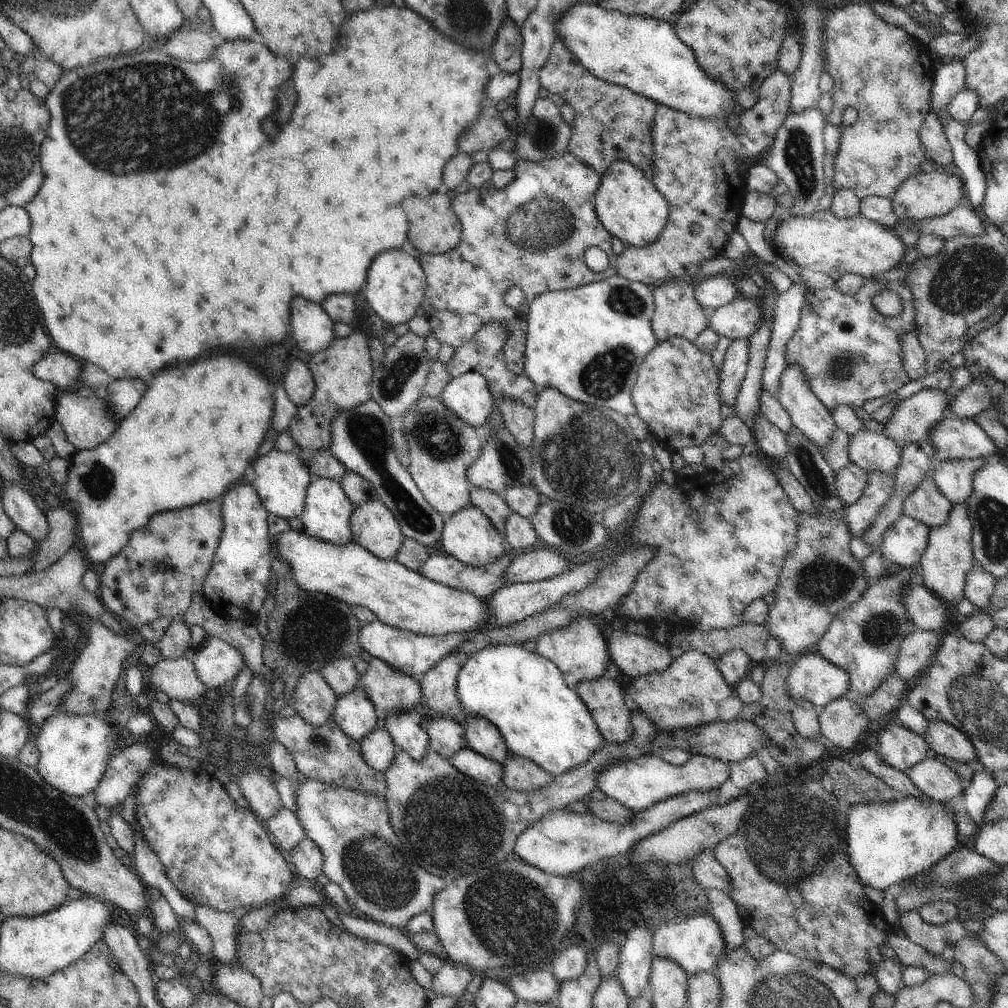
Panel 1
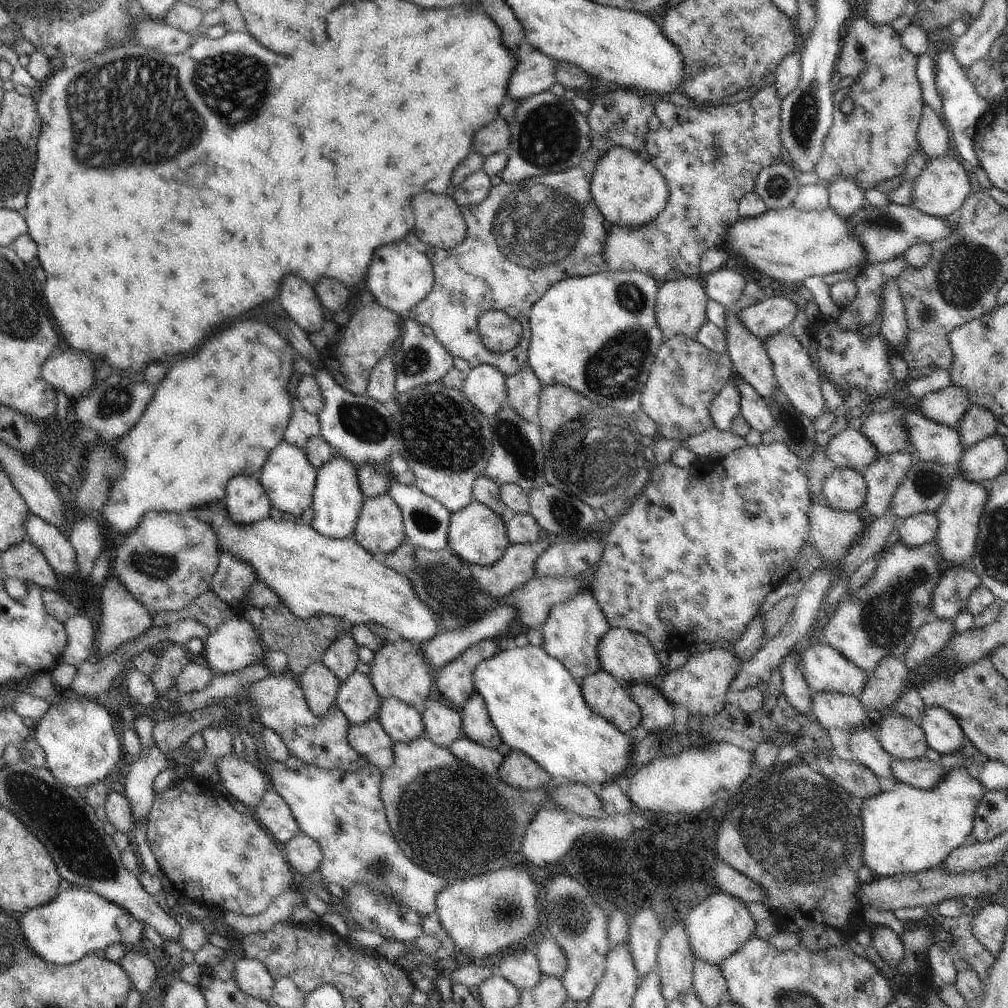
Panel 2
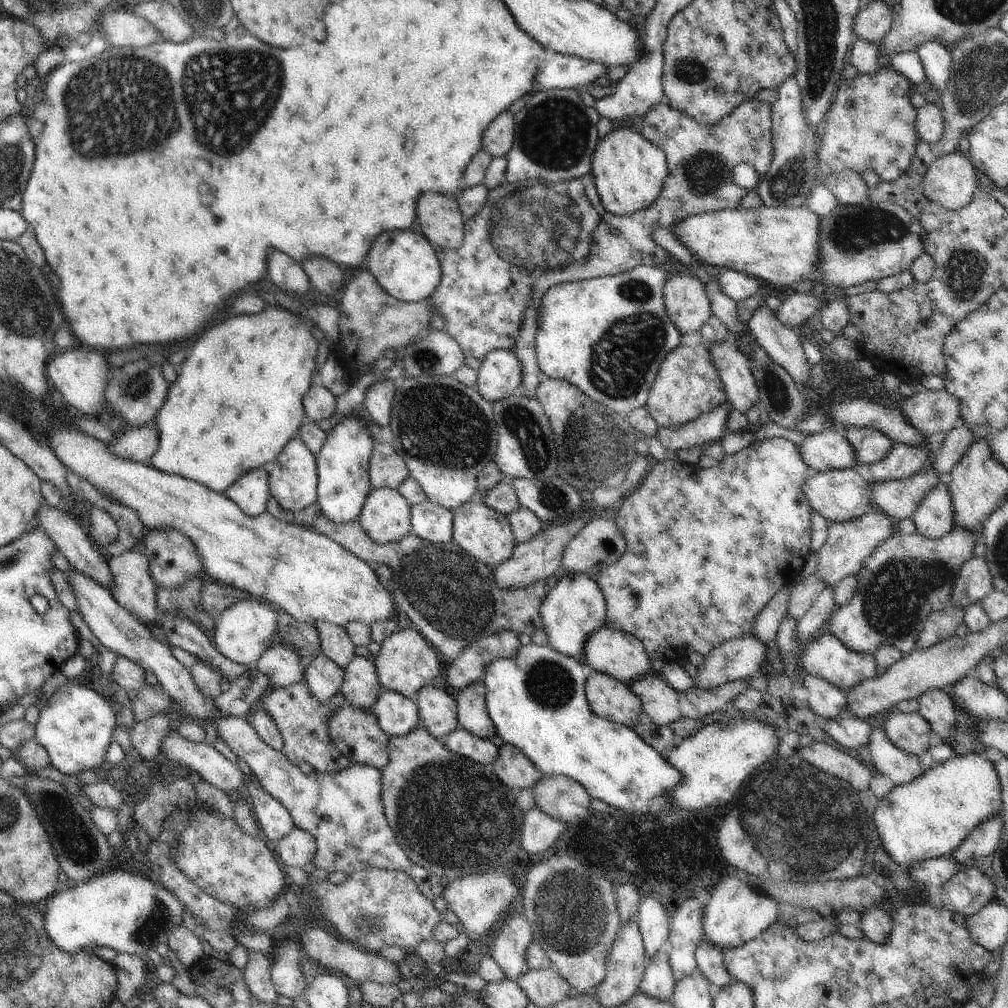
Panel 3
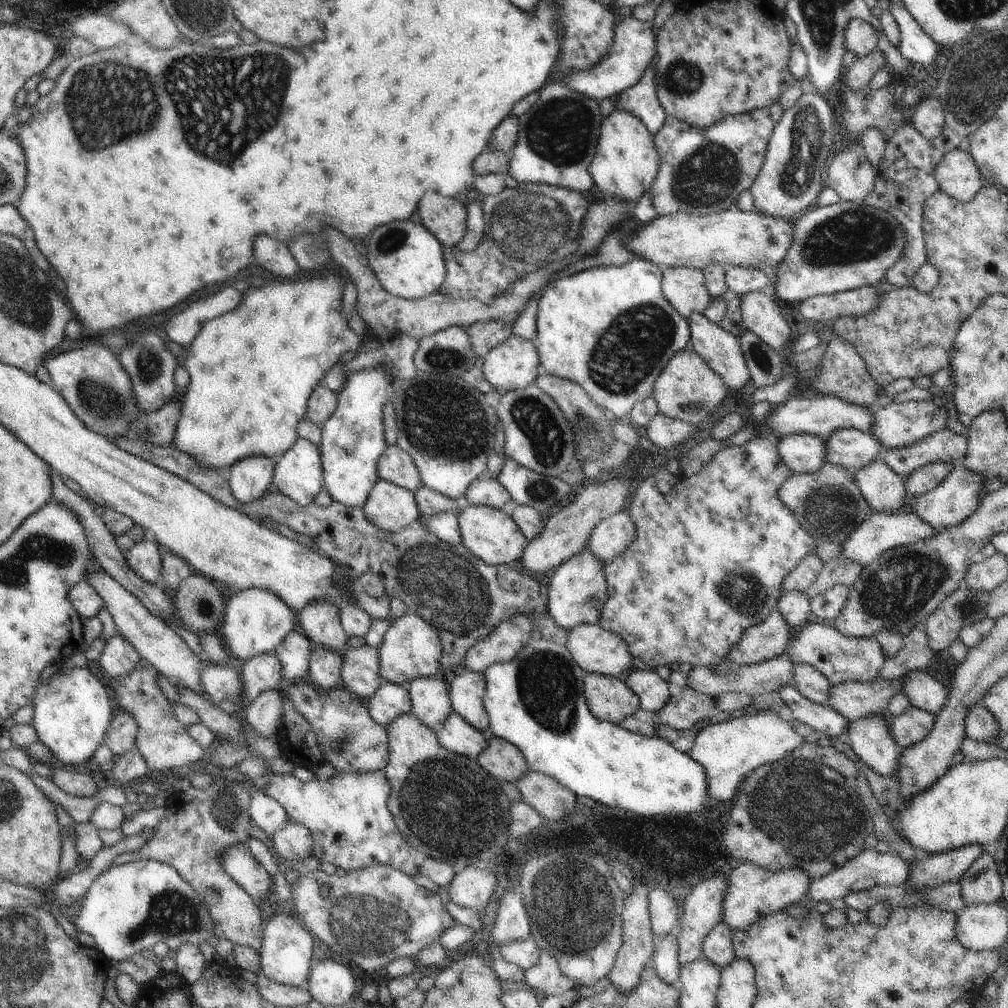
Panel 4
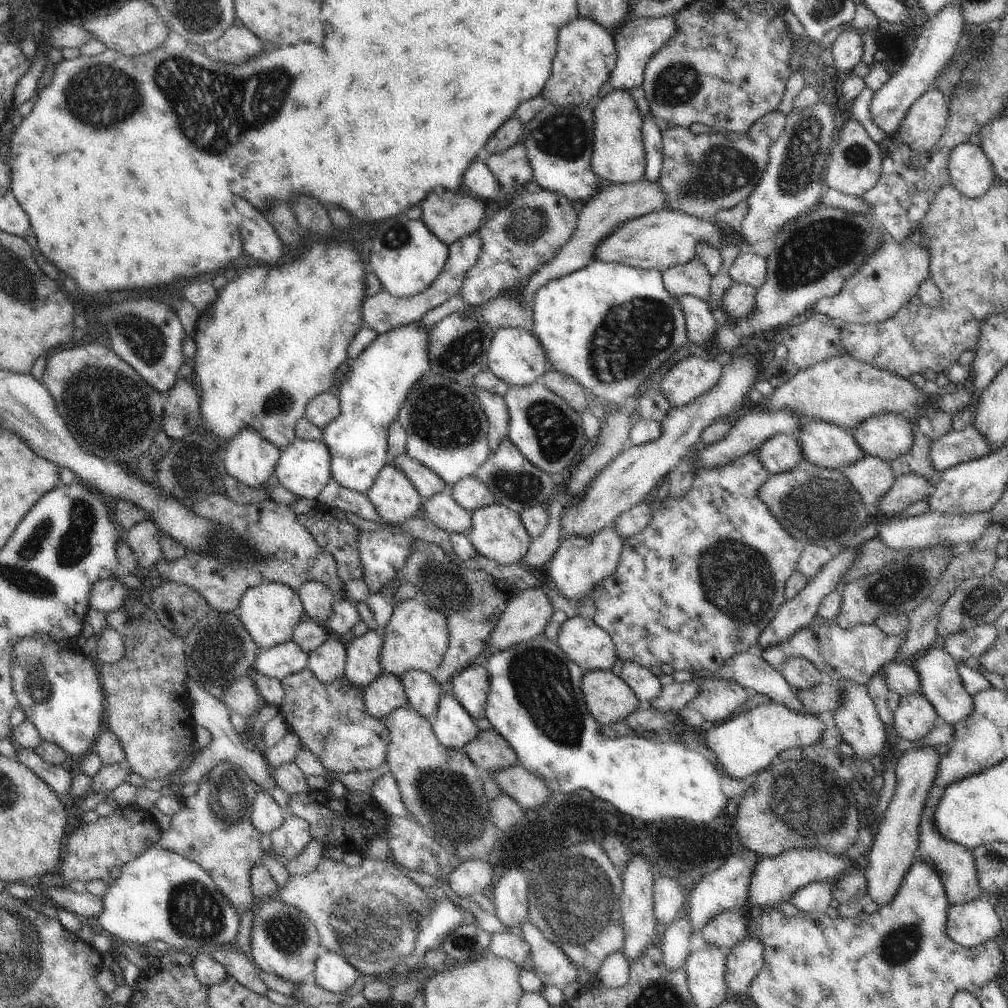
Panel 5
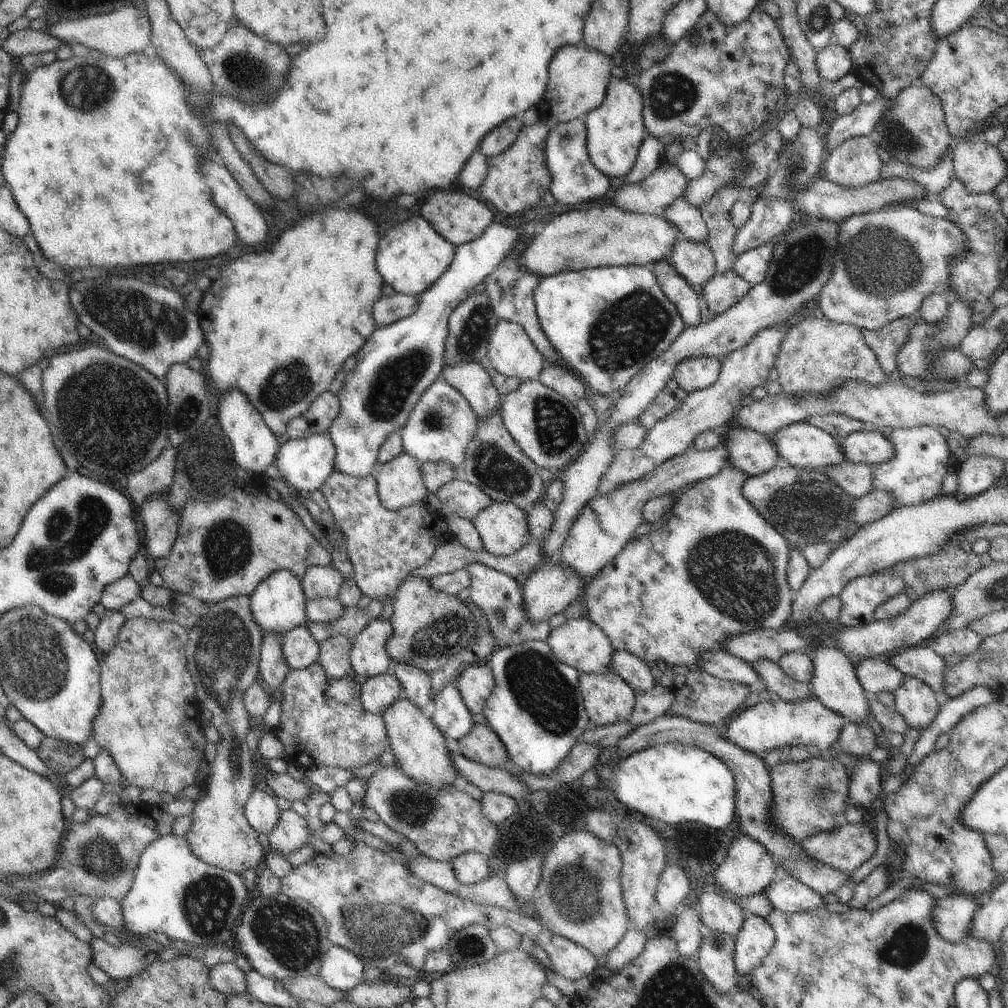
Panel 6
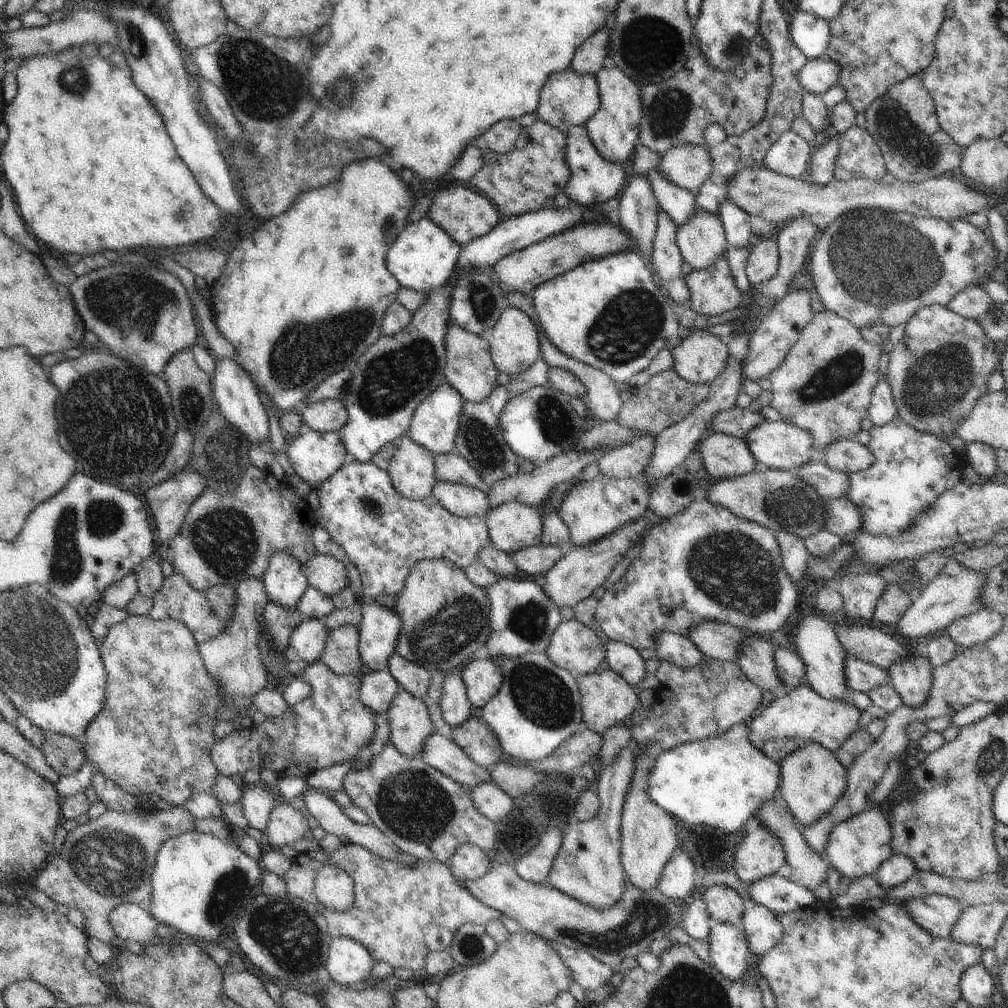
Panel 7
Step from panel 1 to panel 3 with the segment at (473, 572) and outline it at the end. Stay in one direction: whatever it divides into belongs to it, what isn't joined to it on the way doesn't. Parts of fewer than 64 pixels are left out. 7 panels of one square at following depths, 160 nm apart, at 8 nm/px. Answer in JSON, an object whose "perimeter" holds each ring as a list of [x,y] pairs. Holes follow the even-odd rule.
{"perimeter":[[[594,513],[586,514],[579,519],[572,519],[564,524],[550,524],[550,528],[543,528],[538,534],[534,535],[528,542],[517,543],[512,556],[502,564],[493,568],[498,587],[507,589],[526,588],[539,580],[551,577],[561,572],[563,556],[566,547],[573,541],[573,538],[594,518]]]}

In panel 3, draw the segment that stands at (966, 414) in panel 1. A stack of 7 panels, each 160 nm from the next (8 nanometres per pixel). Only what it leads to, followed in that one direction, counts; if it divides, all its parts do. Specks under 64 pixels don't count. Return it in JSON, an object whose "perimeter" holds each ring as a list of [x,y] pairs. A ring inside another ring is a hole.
{"perimeter":[[[945,388],[941,391],[926,390],[908,397],[901,413],[918,431],[930,436],[934,432],[950,431],[960,420],[960,401]]]}

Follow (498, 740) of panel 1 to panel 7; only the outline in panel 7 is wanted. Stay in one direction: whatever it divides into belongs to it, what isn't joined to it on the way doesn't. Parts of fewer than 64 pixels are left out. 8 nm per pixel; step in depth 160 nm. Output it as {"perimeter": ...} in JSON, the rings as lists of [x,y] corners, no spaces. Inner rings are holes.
{"perimeter":[[[491,658],[469,662],[460,670],[460,675],[473,708],[483,709],[498,694],[503,682],[500,661]]]}

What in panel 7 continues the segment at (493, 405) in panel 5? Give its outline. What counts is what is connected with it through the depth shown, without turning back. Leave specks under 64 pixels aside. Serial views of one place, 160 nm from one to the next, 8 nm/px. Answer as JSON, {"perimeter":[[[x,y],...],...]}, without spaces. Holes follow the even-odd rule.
{"perimeter":[[[449,320],[445,334],[445,349],[447,352],[445,380],[450,383],[450,386],[453,386],[462,395],[465,402],[479,403],[488,398],[497,385],[496,380],[501,373],[491,359],[489,339],[463,329]]]}

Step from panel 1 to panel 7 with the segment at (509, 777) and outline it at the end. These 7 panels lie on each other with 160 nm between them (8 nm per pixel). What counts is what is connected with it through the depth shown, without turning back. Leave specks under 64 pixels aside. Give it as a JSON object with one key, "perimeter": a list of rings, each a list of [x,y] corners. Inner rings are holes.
{"perimeter":[[[471,716],[464,724],[452,728],[451,740],[482,767],[494,767],[504,756],[498,736],[483,718]]]}

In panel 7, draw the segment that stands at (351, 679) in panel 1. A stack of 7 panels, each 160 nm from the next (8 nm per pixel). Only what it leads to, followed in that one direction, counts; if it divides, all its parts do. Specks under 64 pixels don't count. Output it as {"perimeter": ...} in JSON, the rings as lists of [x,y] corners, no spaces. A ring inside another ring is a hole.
{"perimeter":[[[316,553],[302,566],[308,586],[320,590],[325,596],[331,598],[349,586],[346,566],[332,556]]]}

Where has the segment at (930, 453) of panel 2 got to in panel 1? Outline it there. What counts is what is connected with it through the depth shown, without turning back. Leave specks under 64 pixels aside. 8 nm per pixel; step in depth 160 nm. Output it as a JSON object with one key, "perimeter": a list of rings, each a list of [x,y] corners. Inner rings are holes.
{"perimeter":[[[946,414],[926,439],[934,447],[938,464],[952,459],[1000,457],[993,440],[978,423],[952,414]]]}

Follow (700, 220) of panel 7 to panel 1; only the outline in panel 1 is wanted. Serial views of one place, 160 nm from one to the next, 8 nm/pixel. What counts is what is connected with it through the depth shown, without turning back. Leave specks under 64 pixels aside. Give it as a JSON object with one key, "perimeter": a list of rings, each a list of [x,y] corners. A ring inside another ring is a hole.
{"perimeter":[[[686,279],[666,281],[653,288],[655,309],[651,325],[657,341],[663,343],[667,338],[679,336],[694,342],[702,331],[709,326],[709,312],[695,297],[695,282],[687,283]]]}

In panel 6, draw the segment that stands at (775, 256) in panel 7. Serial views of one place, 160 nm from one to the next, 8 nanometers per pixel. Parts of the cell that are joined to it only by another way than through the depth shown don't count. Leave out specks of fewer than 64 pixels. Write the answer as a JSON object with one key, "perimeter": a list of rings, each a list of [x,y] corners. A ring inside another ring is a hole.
{"perimeter":[[[775,241],[768,242],[755,250],[744,252],[736,258],[732,269],[742,280],[746,280],[751,288],[766,278],[775,248],[774,243]]]}

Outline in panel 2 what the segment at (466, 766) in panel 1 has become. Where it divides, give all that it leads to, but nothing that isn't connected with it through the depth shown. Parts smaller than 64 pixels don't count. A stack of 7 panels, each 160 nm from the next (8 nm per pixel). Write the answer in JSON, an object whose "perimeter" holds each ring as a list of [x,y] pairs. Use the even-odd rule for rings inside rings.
{"perimeter":[[[464,734],[447,746],[447,749],[456,758],[489,775],[496,775],[503,761],[503,755],[497,749],[473,741]]]}

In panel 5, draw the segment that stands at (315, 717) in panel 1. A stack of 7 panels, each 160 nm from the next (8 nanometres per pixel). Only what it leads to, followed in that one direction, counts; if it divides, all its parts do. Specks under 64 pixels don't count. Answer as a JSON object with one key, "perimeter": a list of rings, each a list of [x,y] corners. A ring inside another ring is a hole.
{"perimeter":[[[331,635],[324,644],[308,656],[306,664],[313,676],[324,684],[331,684],[344,676],[347,660],[346,644]]]}

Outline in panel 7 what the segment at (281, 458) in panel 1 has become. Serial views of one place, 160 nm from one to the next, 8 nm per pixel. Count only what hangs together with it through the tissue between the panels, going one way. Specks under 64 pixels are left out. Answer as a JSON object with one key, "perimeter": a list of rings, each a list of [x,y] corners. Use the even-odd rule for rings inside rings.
{"perimeter":[[[305,428],[287,445],[287,450],[295,474],[315,488],[349,460],[336,431],[318,432]]]}

